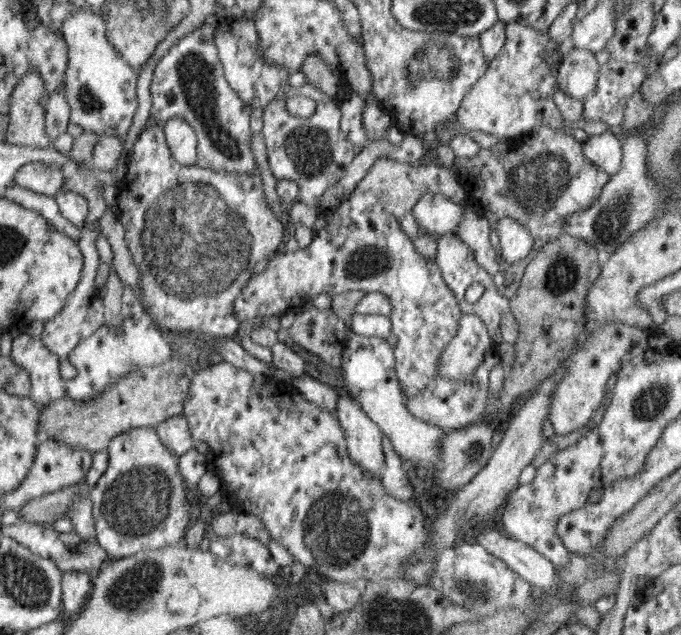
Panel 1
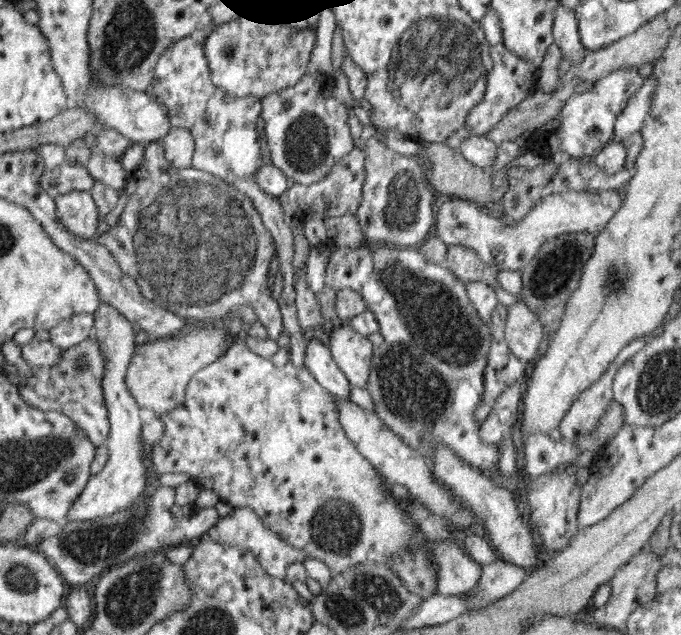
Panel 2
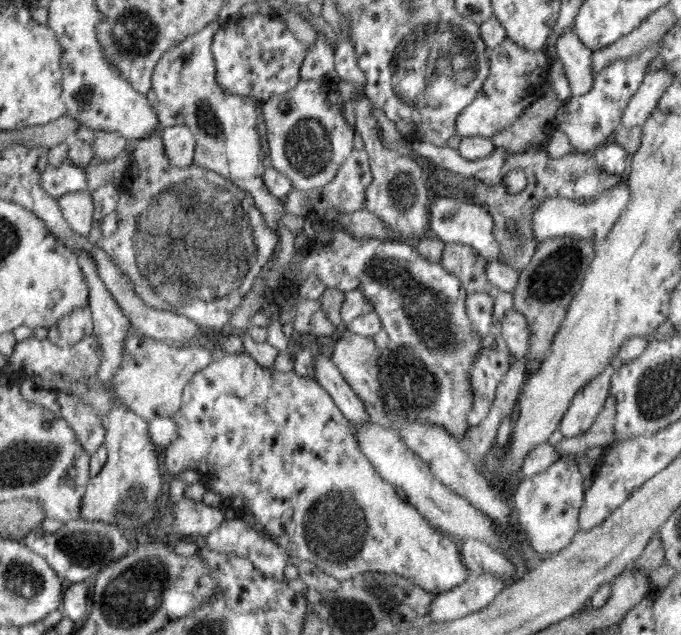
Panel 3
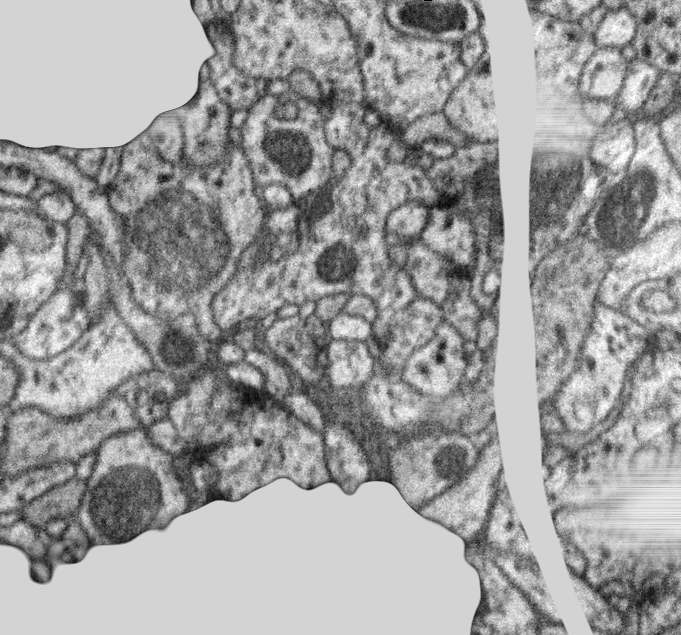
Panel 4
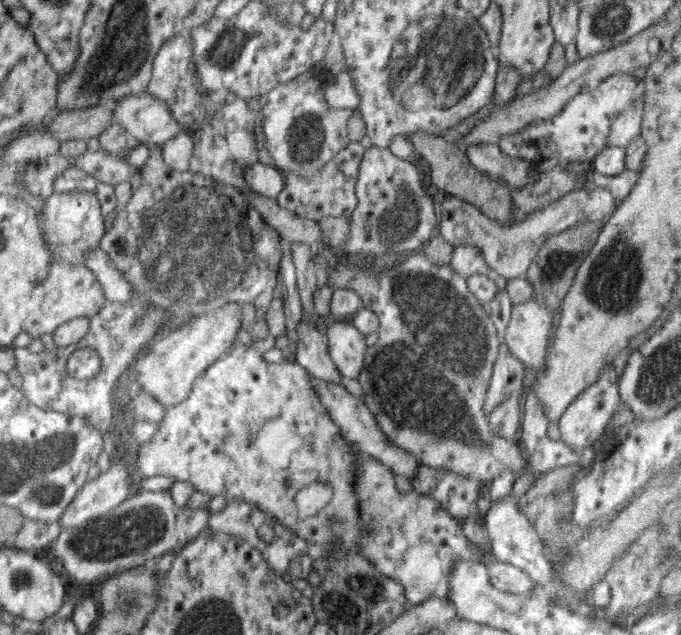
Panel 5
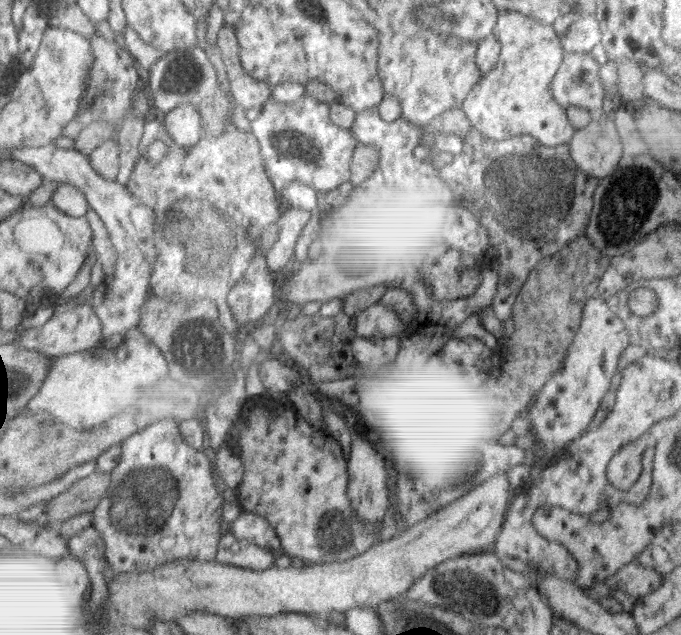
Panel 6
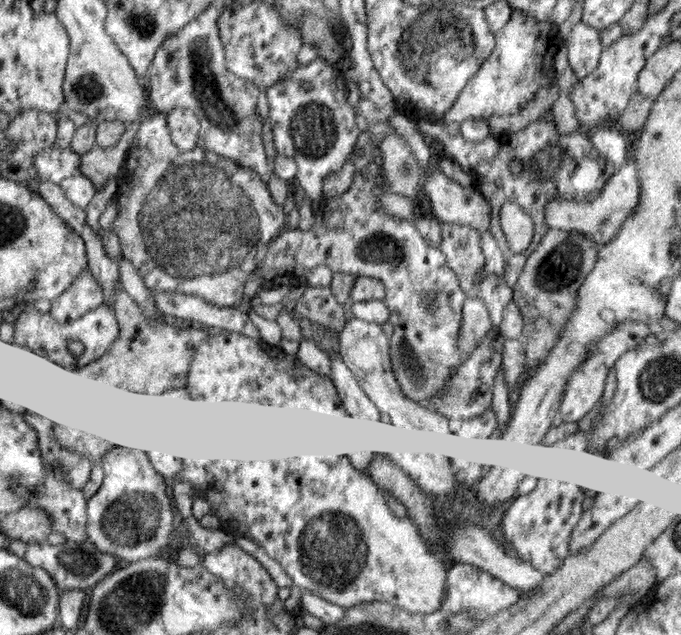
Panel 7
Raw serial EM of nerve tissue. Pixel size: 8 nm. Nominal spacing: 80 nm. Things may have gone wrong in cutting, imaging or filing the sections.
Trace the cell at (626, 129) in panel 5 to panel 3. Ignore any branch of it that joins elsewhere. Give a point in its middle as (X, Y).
(655, 84)

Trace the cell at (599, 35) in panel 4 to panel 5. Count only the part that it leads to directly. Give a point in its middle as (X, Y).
(607, 18)

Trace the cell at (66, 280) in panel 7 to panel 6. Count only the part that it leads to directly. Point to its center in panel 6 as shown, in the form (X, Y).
(35, 253)

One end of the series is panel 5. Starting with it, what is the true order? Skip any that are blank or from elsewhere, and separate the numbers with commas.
5, 2, 3, 7, 1, 4, 6

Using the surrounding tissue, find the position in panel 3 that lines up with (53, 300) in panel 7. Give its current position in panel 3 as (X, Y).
(48, 325)

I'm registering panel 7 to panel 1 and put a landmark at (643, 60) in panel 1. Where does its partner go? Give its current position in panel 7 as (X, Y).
(647, 40)

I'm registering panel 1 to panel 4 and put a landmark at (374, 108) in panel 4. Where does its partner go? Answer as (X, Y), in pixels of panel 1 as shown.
(389, 106)

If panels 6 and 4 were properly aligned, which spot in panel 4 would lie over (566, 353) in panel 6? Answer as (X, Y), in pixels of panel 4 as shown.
(579, 351)

